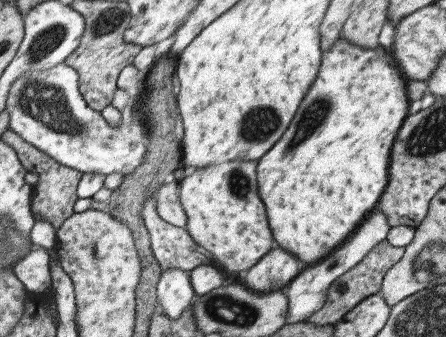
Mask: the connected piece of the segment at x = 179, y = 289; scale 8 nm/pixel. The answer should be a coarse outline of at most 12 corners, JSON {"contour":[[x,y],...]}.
{"contour":[[161,270],[155,291],[158,309],[181,318],[195,299],[189,272]]}

